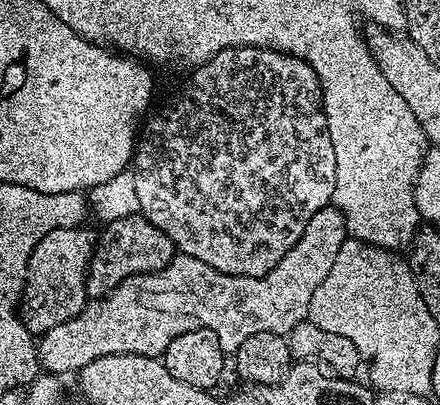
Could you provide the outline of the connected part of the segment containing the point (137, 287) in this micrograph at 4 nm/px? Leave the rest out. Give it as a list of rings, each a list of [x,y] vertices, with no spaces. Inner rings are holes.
[[[338,208],[333,212],[317,210],[303,237],[266,276],[225,274],[206,265],[200,259],[180,253],[159,272],[146,272],[123,279],[105,297],[88,301],[81,314],[74,317],[77,330],[69,330],[51,352],[50,372],[58,376],[65,376],[67,372],[75,374],[93,360],[113,354],[129,353],[159,358],[173,338],[180,337],[189,330],[201,328],[217,333],[218,344],[225,354],[233,354],[246,338],[259,333],[288,335],[296,325],[306,321],[309,302],[312,301],[314,291],[333,268],[337,250],[341,250],[344,240],[348,239],[347,224],[345,222],[339,224],[340,216],[335,216],[338,210]]]

